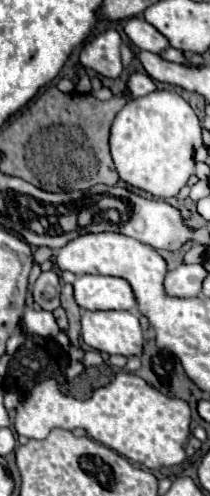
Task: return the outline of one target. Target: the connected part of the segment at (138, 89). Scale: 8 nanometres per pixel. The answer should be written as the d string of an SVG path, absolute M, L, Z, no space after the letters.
M134 73L134 75L130 75L130 79L128 79L128 91L130 91L134 97L142 97L142 95L148 95L148 93L156 91L156 83L154 83L154 79L150 79L148 75Z

